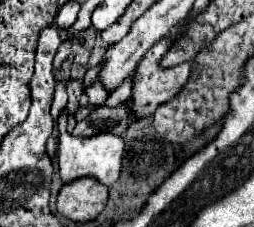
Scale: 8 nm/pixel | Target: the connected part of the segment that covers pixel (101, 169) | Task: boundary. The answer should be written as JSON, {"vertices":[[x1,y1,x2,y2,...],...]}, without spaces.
{"vertices":[[64,109,57,119,59,131,58,138,58,163,60,163,60,177,64,183,70,183,80,177,96,177,104,185,112,185,118,181,118,175,122,171,122,159,126,155,126,143,118,135,110,133,98,133,92,137,74,137,67,131,68,111]]}

